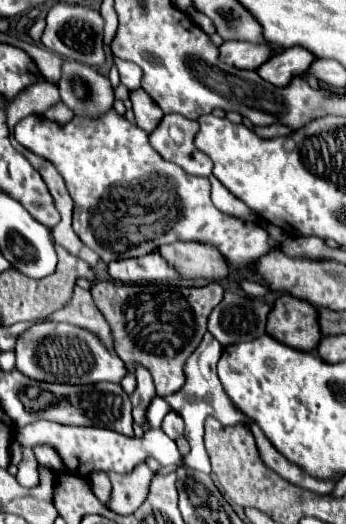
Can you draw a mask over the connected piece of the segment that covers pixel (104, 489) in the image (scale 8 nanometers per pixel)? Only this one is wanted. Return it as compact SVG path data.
M94 473L94 475L90 475L90 485L92 485L94 495L104 505L108 505L110 503L110 497L112 497L112 483L110 483L108 475L106 473Z

